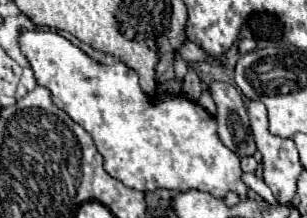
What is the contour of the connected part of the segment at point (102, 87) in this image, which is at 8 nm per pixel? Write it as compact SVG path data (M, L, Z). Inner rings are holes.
M25 31L19 37L19 45L35 71L37 83L51 91L53 103L93 137L95 147L103 157L103 167L111 177L137 191L199 189L213 197L225 197L229 191L235 191L241 199L247 199L239 157L223 145L217 135L217 121L199 103L183 99L181 95L149 97L141 91L139 77L133 69L123 63L111 63L109 67L99 65L55 31Z

